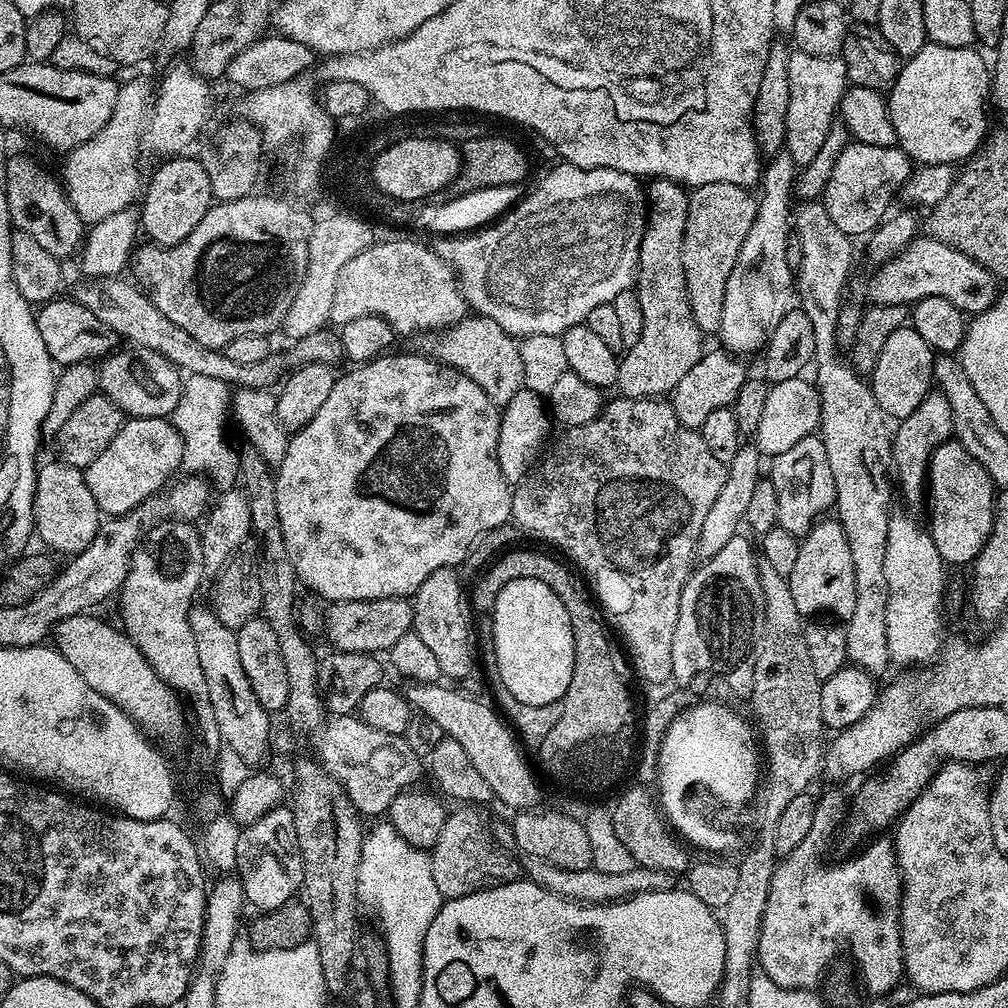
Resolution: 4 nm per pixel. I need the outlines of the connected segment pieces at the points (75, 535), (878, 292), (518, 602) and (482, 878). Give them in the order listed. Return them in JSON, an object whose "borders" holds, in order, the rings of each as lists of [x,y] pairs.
{"borders":[[[[59,462],[41,463],[36,473],[32,519],[38,540],[40,536],[46,547],[53,548],[48,550],[75,554],[94,542],[94,534],[102,523],[102,513],[94,502],[94,494],[90,494],[90,486],[86,486],[81,469]]],[[[927,234],[917,235],[906,245],[903,252],[891,260],[881,263],[877,272],[868,280],[868,296],[872,304],[917,304],[922,298],[946,298],[954,302],[958,310],[965,314],[986,311],[996,303],[998,281],[974,258],[938,242]]],[[[514,578],[514,582],[506,582],[498,590],[490,619],[490,650],[496,655],[498,682],[526,706],[546,706],[563,700],[574,670],[574,634],[562,598],[538,578]]],[[[460,806],[457,812],[449,811],[444,818],[442,834],[438,834],[438,842],[430,850],[434,883],[438,886],[438,894],[444,900],[462,898],[468,892],[477,892],[483,888],[502,886],[506,882],[517,879],[522,872],[522,864],[508,852],[503,852],[490,837],[487,836],[488,824],[484,821],[483,811],[472,806]]]]}

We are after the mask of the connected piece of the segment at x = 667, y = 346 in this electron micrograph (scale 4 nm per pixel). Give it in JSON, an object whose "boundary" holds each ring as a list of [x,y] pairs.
{"boundary":[[[656,178],[649,184],[652,185],[646,188],[646,227],[634,281],[638,302],[642,302],[642,338],[623,353],[615,383],[619,395],[630,398],[667,397],[706,351],[706,345],[700,341],[702,333],[690,310],[682,266],[689,193],[685,185],[672,180]]]}

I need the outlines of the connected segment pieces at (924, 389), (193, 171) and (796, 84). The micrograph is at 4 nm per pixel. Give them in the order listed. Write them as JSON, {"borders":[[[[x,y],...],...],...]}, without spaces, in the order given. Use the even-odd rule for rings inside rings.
{"borders":[[[[905,326],[890,334],[882,354],[878,357],[878,366],[874,366],[870,373],[872,393],[885,416],[899,422],[910,418],[910,414],[918,410],[922,398],[926,398],[934,388],[933,363],[932,347],[922,339],[922,334],[915,332],[912,327]]],[[[181,154],[165,159],[163,162],[165,164],[153,174],[152,181],[149,184],[147,181],[138,211],[143,235],[148,235],[152,239],[149,241],[153,245],[171,246],[181,244],[190,234],[190,230],[194,230],[194,226],[198,226],[198,222],[202,222],[202,218],[206,218],[206,214],[213,206],[214,197],[210,190],[210,177],[206,174],[206,170],[202,170],[199,159],[195,155]]],[[[793,51],[788,58],[790,100],[788,102],[788,139],[786,147],[797,166],[814,162],[822,142],[838,116],[840,99],[844,97],[850,81],[840,56],[818,58],[805,52]]]]}

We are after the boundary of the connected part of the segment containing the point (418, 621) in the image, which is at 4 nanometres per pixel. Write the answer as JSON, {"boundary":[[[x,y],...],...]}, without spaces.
{"boundary":[[[455,567],[434,570],[422,582],[422,586],[418,586],[410,600],[414,631],[418,634],[418,638],[422,638],[422,642],[426,642],[426,647],[438,660],[441,677],[448,679],[449,676],[452,679],[449,681],[452,682],[460,682],[456,680],[470,675],[476,660],[478,664],[476,640],[472,637],[474,613],[466,595],[466,588],[460,585],[456,572]]]}

